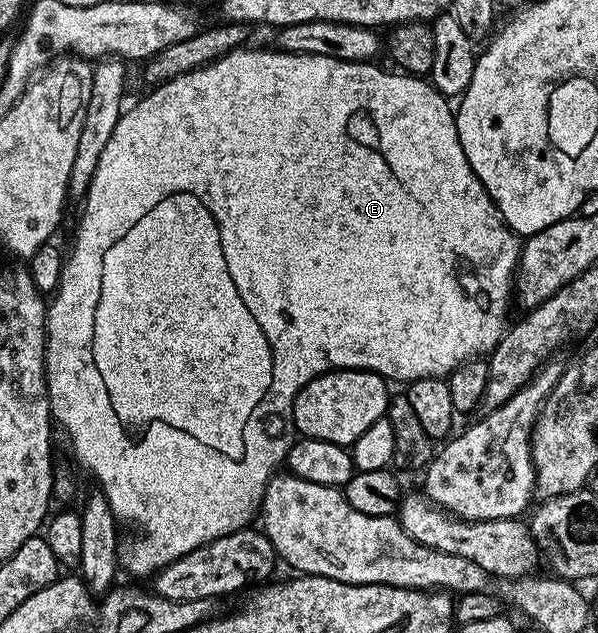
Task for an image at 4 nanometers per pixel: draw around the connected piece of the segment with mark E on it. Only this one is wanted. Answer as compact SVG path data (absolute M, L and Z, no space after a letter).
M239 49L239 50L234 50L234 51L232 51L232 52L228 52L228 54L227 54L227 55L225 55L225 56L223 56L223 58L222 58L222 59L217 59L217 60L215 60L215 61L214 61L214 62L212 62L212 63L209 63L209 64L207 64L207 65L206 65L206 66L203 66L203 67L198 67L198 68L196 68L196 69L195 69L195 70L194 70L194 71L193 71L193 72L192 72L192 73L191 73L191 74L184 74L184 75L180 75L180 76L176 76L176 78L175 78L175 79L170 79L170 80L168 80L168 81L166 81L166 82L164 82L164 83L159 83L159 84L157 84L157 86L155 86L155 87L154 87L154 88L153 88L153 90L151 90L151 91L154 91L154 92L152 92L152 93L151 93L151 95L146 95L146 96L144 96L144 97L143 97L143 99L142 99L142 100L140 100L140 101L139 101L139 103L138 103L138 104L136 104L136 105L135 105L135 107L130 107L130 106L127 106L127 107L126 107L126 108L125 108L125 110L123 110L123 113L122 113L122 115L121 115L121 117L120 117L120 118L119 118L119 123L118 123L118 124L117 124L117 125L116 125L116 129L114 129L114 130L113 130L113 132L112 132L112 137L110 137L110 138L109 138L109 140L108 140L108 145L106 145L106 146L104 146L104 151L103 151L103 152L102 152L102 153L101 153L101 154L100 154L100 159L99 159L99 165L97 165L97 167L96 167L96 171L95 171L95 175L94 175L94 176L93 176L93 177L92 177L92 179L91 179L91 184L90 184L90 185L88 185L88 189L87 189L87 193L86 193L86 195L85 195L85 196L84 196L84 202L83 202L83 203L82 203L82 204L84 204L84 203L86 203L86 204L84 204L84 205L83 205L83 207L82 207L82 216L80 216L80 217L79 217L79 219L78 219L78 232L76 232L76 233L75 233L75 235L74 235L74 248L72 248L72 249L71 249L71 251L70 251L70 253L69 253L69 251L68 251L68 254L67 254L67 255L66 255L66 256L65 256L65 259L64 259L64 262L63 262L63 265L62 265L62 280L61 280L61 281L60 281L60 285L59 285L59 286L58 286L58 290L57 290L57 292L56 292L56 294L55 294L55 295L54 295L54 296L53 296L53 298L51 298L51 299L50 299L50 300L49 300L49 303L48 303L48 310L47 310L47 312L46 312L46 391L47 391L47 392L48 392L48 393L49 393L49 394L50 394L50 414L51 414L51 416L52 416L52 419L53 419L53 422L54 422L54 423L55 423L55 424L57 424L57 426L58 426L58 423L59 423L59 425L60 425L60 426L62 426L62 427L63 427L63 429L64 429L64 430L66 430L66 435L67 435L67 437L68 437L68 438L70 438L70 447L71 447L71 449L72 449L72 450L74 450L74 455L75 455L75 457L76 457L76 458L78 458L78 463L79 463L79 465L80 465L80 466L82 466L82 467L83 467L83 469L84 469L84 470L86 470L86 471L91 471L91 473L92 473L92 474L94 474L94 479L95 479L95 481L96 481L96 482L98 482L98 483L95 483L95 484L97 484L97 486L98 486L98 487L99 487L99 488L100 488L100 490L101 490L101 491L102 491L102 492L104 492L104 493L105 493L105 495L106 495L106 500L107 500L107 501L108 501L108 505L112 505L112 509L113 509L113 510L114 510L114 513L115 513L115 515L117 515L117 516L118 516L118 518L119 518L119 520L122 520L122 521L125 521L125 522L126 522L126 519L127 519L127 521L128 521L128 522L130 522L130 523L131 523L131 525L132 525L132 526L134 526L134 527L138 527L138 531L139 531L139 533L140 533L140 534L142 534L142 536L140 536L140 537L139 537L139 539L138 539L138 540L136 540L136 541L135 541L135 543L134 543L134 544L132 544L132 545L131 545L131 547L130 547L130 548L128 548L128 549L127 549L127 551L126 551L126 548L125 548L125 550L123 550L123 551L122 551L122 552L121 552L121 555L120 555L120 563L121 563L121 566L122 566L122 567L123 567L123 568L125 568L125 570L126 570L126 567L127 567L127 569L128 569L128 570L130 570L130 571L131 571L131 573L132 573L132 574L134 574L134 575L147 575L147 577L150 577L150 576L153 576L153 575L154 575L154 574L155 574L155 573L157 573L157 572L159 572L159 571L161 571L161 570L162 570L162 568L164 568L164 567L166 567L166 566L168 566L168 565L169 565L169 564L170 564L170 563L171 563L171 562L172 562L172 561L176 561L176 560L177 560L177 559L179 559L179 558L180 558L180 557L184 557L184 556L185 556L185 555L187 555L187 554L188 554L188 553L192 553L192 552L193 552L193 551L195 551L195 550L196 550L196 549L200 549L200 548L201 548L201 547L203 547L203 546L204 546L204 544L205 544L205 543L211 543L211 542L212 542L212 541L216 541L216 540L217 540L217 539L219 539L219 538L220 538L220 537L224 537L224 536L225 536L225 535L230 535L230 534L232 534L232 532L234 532L234 531L241 531L241 530L242 530L242 528L243 528L243 527L245 527L245 526L247 526L247 524L249 524L249 523L250 523L250 522L251 522L251 520L250 520L250 517L251 517L251 516L252 516L252 515L253 515L253 513L254 513L254 516L255 516L255 513L256 513L256 512L257 512L257 511L258 511L258 510L259 510L259 507L260 507L260 504L261 504L261 502L262 502L262 494L263 494L263 493L264 493L264 492L266 492L266 487L267 487L267 486L268 486L268 484L269 484L269 483L270 483L270 479L271 479L271 477L272 477L272 476L273 476L273 475L275 475L275 474L276 474L276 472L277 472L277 471L278 471L278 470L279 470L279 468L281 468L281 467L282 467L282 466L283 466L283 464L285 464L285 462L286 462L286 454L288 454L288 452L290 452L290 446L291 446L291 445L292 445L292 444L294 444L294 443L295 443L295 442L296 442L296 428L295 428L295 426L294 426L294 399L295 399L295 398L296 398L296 396L297 396L297 395L298 395L298 394L299 394L299 393L300 393L300 389L304 389L304 385L308 385L308 381L312 381L312 380L313 380L313 379L315 379L315 377L316 377L316 376L317 376L317 375L324 375L324 374L326 374L326 372L327 372L327 371L332 371L332 370L335 370L335 369L349 369L349 370L352 370L352 371L375 371L375 372L376 372L376 374L378 374L378 375L380 375L380 376L382 376L382 378L383 378L383 379L385 379L385 380L387 380L387 381L393 381L393 379L399 379L399 381L400 381L400 383L399 383L399 384L402 384L402 385L405 385L405 384L407 384L407 383L411 383L411 382L412 382L412 381L413 381L413 380L414 380L414 379L423 379L423 378L424 378L424 377L436 377L436 378L437 378L437 379L440 379L440 378L443 378L443 377L446 377L446 376L449 376L449 374L450 374L450 372L452 372L452 371L454 371L454 370L456 370L456 369L457 369L457 367L459 367L459 365L460 365L460 364L461 364L461 363L467 363L467 362L468 362L468 361L469 361L469 359L472 359L472 358L475 358L475 357L486 357L486 356L489 356L489 354L490 354L490 352L491 352L491 351L493 351L493 349L494 349L494 346L496 346L496 344L497 344L497 343L499 343L499 341L501 341L501 339L502 339L502 337L503 337L503 335L505 335L505 334L506 334L506 332L507 332L507 330L508 330L508 322L507 322L507 323L506 323L506 310L508 310L508 309L509 309L509 307L510 307L510 303L511 303L511 307L512 307L512 284L513 284L513 282L514 282L514 276L515 276L515 274L516 274L516 272L517 272L517 269L518 269L518 258L519 258L519 257L520 257L520 256L522 256L522 245L523 245L523 240L522 240L522 239L521 239L521 238L520 238L520 236L518 236L518 234L517 234L517 233L515 233L515 231L514 231L514 230L513 230L513 229L512 229L512 228L511 228L511 227L510 227L510 226L508 226L508 224L506 224L506 223L505 223L505 221L503 221L503 219L502 219L502 218L501 218L501 217L500 217L500 213L499 213L499 212L498 212L498 210L497 210L497 209L496 209L496 205L495 205L495 204L494 204L494 203L493 203L493 202L492 202L492 200L491 200L491 199L490 199L490 198L489 198L489 197L488 197L488 193L487 193L487 192L486 192L486 190L485 190L485 189L484 189L484 185L483 185L483 184L482 184L482 182L480 182L480 181L479 181L479 180L478 180L478 178L477 178L477 177L476 177L476 173L472 173L472 165L468 165L468 161L467 161L467 160L466 160L466 158L465 158L465 157L464 157L464 149L463 149L463 148L462 148L462 146L461 146L461 145L460 145L460 137L459 137L459 136L458 136L458 134L457 134L457 133L456 133L456 121L455 121L455 120L454 120L454 113L455 113L455 108L454 108L454 107L453 107L453 106L452 106L452 103L451 103L451 100L450 100L450 99L449 99L449 98L447 98L447 96L444 96L444 95L442 95L442 94L440 94L440 92L439 92L439 91L438 91L438 90L436 90L436 89L435 89L435 87L434 87L434 84L433 84L433 83L431 83L431 82L429 82L429 81L427 81L427 80L426 80L426 79L425 79L425 78L422 78L422 77L419 77L419 76L416 76L416 75L408 75L408 74L405 74L405 73L397 73L397 74L398 74L398 75L393 75L393 73L392 73L392 72L390 72L390 71L385 71L385 69L384 69L384 68L382 68L382 67L377 67L377 66L378 66L378 65L379 65L379 64L378 64L378 63L377 63L377 62L374 62L374 61L371 61L371 62L369 62L369 63L353 63L353 62L352 62L352 61L340 61L340 60L339 60L339 59L316 59L316 58L313 58L313 57L295 57L295 55L293 55L293 54L292 54L292 53L284 53L284 52L283 52L283 51L276 51L276 50L273 50L273 49L267 49L267 51L248 51L248 50L249 50L249 49Z

